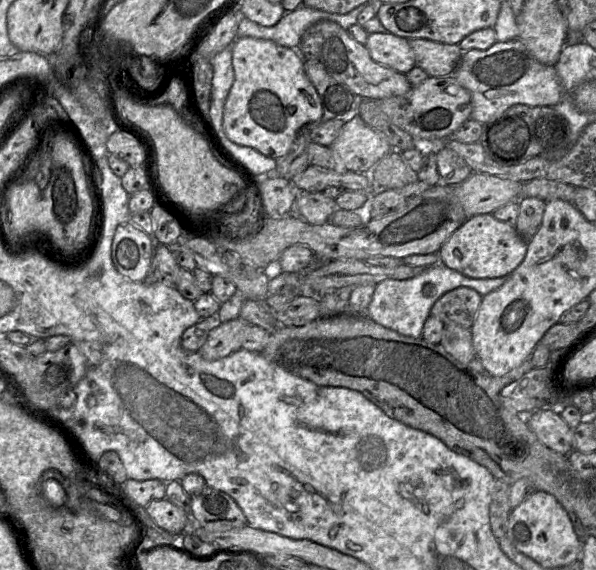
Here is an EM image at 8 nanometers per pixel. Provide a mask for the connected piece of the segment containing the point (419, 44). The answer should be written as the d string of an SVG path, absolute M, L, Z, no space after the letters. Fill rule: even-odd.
M410 38L408 41L415 54L416 65L431 77L453 74L463 54L459 44L440 43L426 38Z

